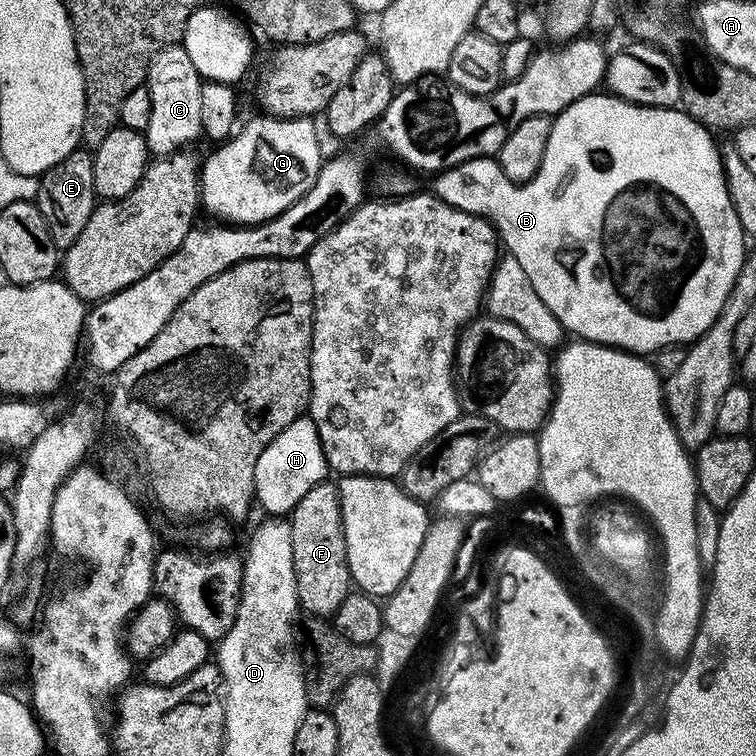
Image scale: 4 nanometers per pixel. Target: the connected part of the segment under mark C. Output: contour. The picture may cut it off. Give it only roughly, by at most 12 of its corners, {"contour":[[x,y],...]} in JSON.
{"contour":[[183,46],[148,66],[153,157],[201,139],[202,79]]}

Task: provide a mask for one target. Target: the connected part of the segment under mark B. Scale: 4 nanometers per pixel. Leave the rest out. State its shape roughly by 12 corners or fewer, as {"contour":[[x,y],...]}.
{"contour":[[584,96],[431,191],[573,337],[691,345],[746,259],[717,137]]}

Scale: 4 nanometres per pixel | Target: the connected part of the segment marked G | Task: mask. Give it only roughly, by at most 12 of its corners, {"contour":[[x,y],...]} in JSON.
{"contour":[[308,118],[243,121],[200,170],[225,224],[294,206],[320,172]]}

